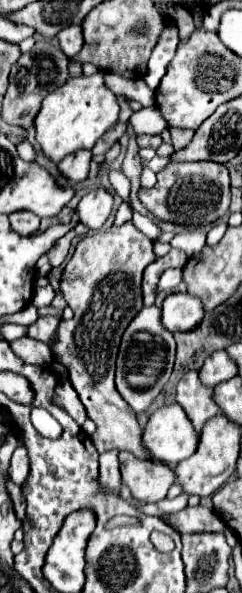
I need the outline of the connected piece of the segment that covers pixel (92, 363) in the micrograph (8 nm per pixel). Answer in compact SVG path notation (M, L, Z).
M128 221L120 227L86 235L76 245L60 281L60 289L74 317L60 323L52 353L70 371L70 381L88 417L96 423L92 443L98 453L118 449L132 451L140 459L150 459L142 447L142 427L136 421L136 413L114 387L114 361L124 329L142 309L142 271L154 259L152 241Z

